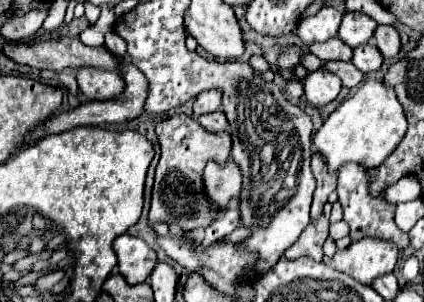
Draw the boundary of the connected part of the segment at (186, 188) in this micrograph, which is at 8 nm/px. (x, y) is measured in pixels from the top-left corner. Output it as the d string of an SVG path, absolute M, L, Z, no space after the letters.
M176 114L172 116L172 120L162 120L156 126L156 134L160 140L162 156L156 168L152 206L148 214L150 222L170 222L182 230L194 230L198 226L206 228L214 220L216 212L210 210L208 200L204 196L202 170L206 166L206 160L210 158L216 158L220 164L228 160L232 150L230 134L228 132L212 134L186 114Z

